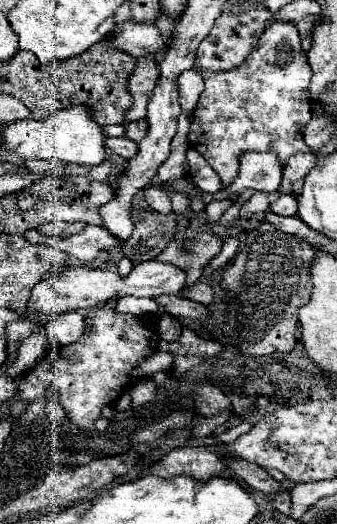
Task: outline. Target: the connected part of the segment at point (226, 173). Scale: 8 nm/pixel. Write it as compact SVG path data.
M274 22L260 38L258 48L252 56L238 68L228 72L202 72L206 82L206 90L200 96L196 106L192 124L190 124L190 144L210 162L210 166L222 178L224 188L232 184L238 172L238 156L246 150L264 152L266 148L274 150L282 162L286 162L296 152L312 152L306 142L302 140L302 126L306 120L312 118L312 104L310 104L310 76L312 70L308 66L306 56L302 56L300 48L300 34L294 30L290 22Z

